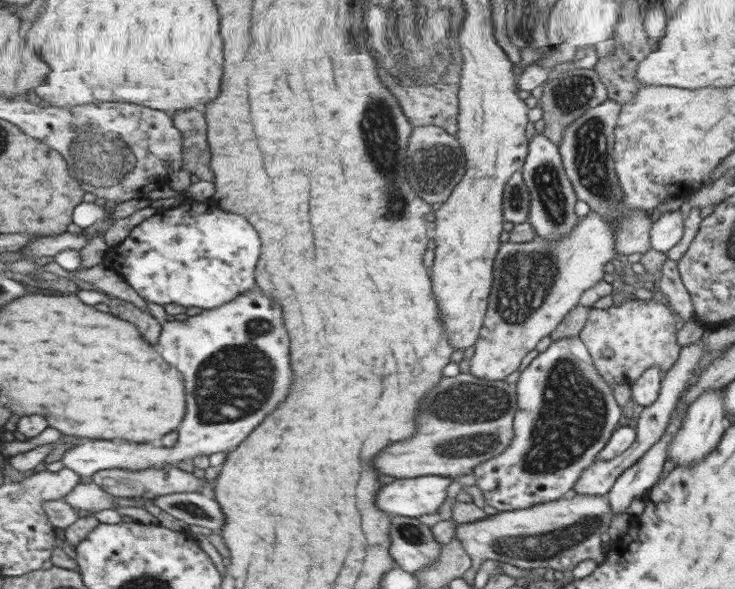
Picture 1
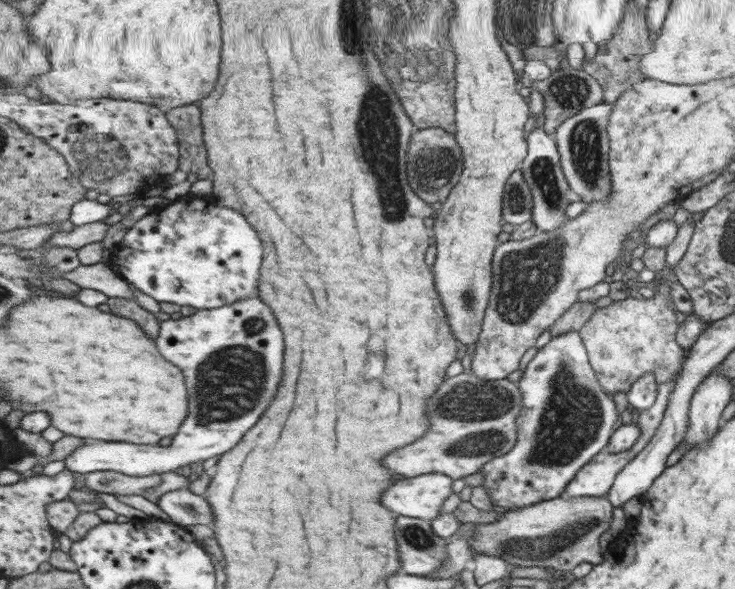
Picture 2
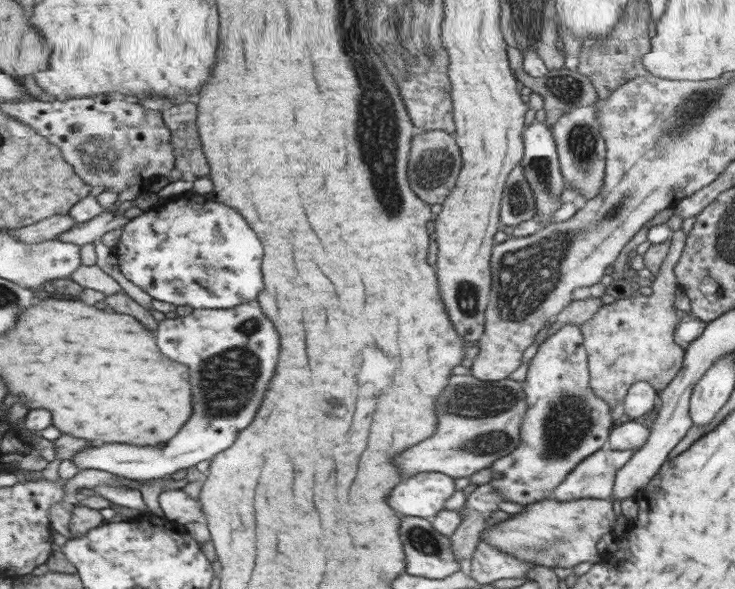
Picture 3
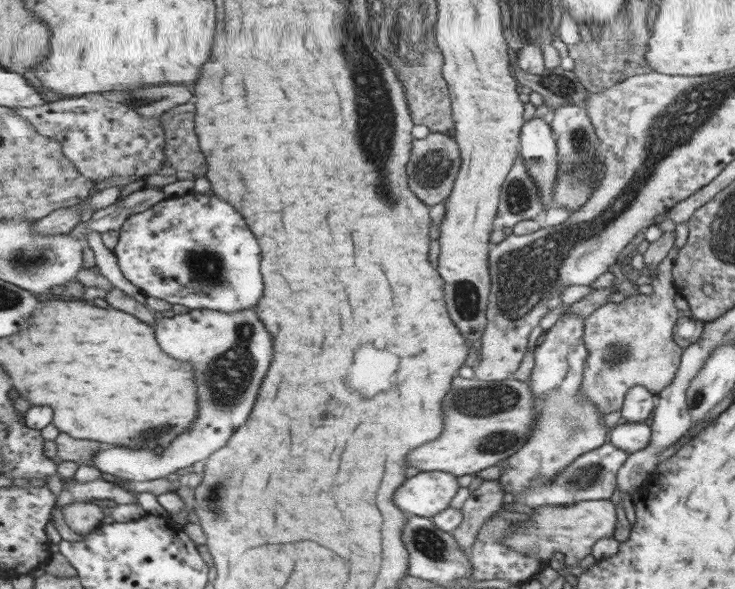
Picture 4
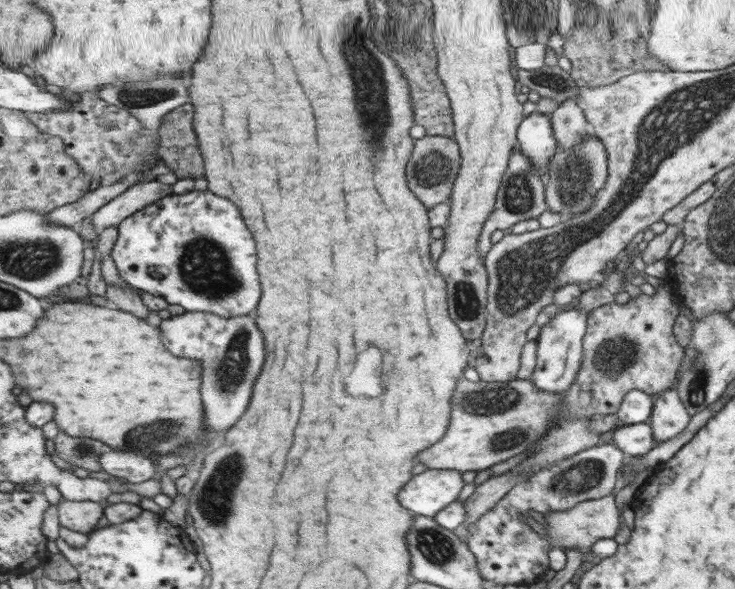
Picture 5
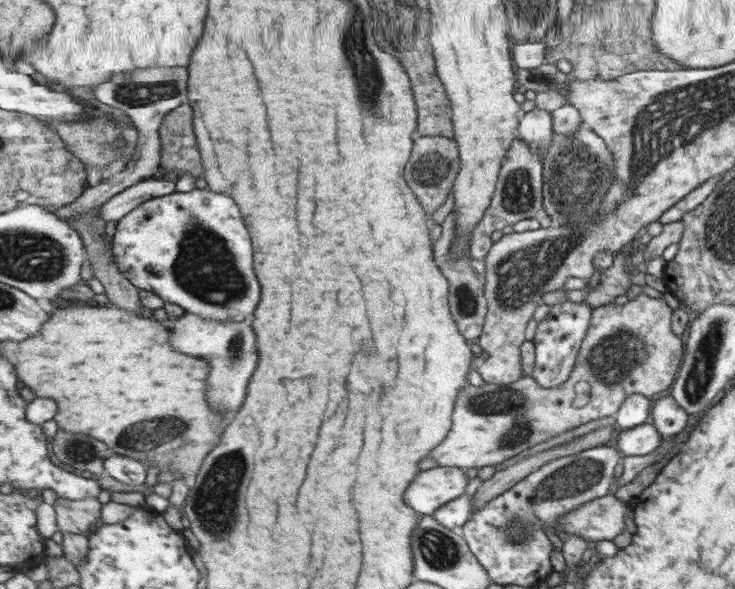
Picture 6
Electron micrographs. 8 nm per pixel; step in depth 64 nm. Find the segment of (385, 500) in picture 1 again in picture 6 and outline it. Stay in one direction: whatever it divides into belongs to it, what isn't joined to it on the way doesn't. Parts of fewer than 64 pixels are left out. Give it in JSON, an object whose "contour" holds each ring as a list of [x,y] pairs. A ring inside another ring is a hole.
{"contour":[[[438,465],[422,471],[422,476],[414,480],[414,488],[406,492],[406,500],[417,513],[433,515],[446,502],[464,495],[468,481],[465,469]]]}

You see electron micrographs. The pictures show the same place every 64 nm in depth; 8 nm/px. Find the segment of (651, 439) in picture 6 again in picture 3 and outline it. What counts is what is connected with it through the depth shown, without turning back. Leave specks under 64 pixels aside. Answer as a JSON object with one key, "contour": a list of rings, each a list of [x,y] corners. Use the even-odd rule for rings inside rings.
{"contour":[[[624,419],[618,425],[618,428],[614,428],[614,432],[610,435],[610,440],[605,446],[610,449],[637,451],[646,444],[649,434],[650,427],[646,426],[646,422]]]}

